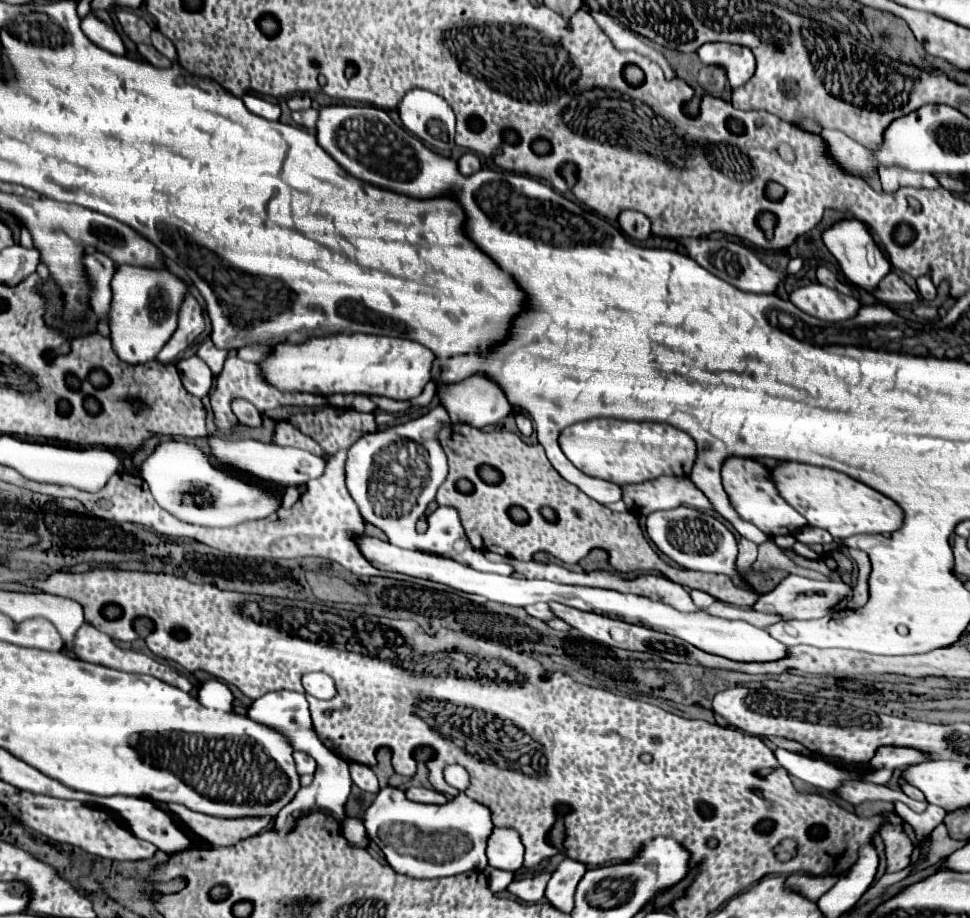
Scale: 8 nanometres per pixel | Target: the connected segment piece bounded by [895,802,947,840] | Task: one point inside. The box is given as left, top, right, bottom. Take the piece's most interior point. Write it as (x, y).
(923, 823)

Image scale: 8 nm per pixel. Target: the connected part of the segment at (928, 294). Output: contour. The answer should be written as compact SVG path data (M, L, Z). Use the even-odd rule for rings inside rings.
M919 276L917 278L917 288L919 288L919 294L925 298L925 300L933 300L937 296L937 288L931 280L931 276Z

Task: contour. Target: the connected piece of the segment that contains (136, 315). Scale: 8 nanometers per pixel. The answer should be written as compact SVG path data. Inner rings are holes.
M119 266L111 288L113 302L109 328L115 354L129 364L145 364L147 360L155 360L177 328L179 308L183 304L183 296L189 294L189 284L167 268Z

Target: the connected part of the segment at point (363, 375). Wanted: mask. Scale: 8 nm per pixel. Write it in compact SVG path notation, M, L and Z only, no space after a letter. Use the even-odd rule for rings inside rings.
M337 334L327 338L311 338L303 344L277 344L261 368L267 382L279 390L323 396L353 392L387 396L393 400L411 400L419 396L425 384L431 380L433 358L435 354L427 346L413 340L371 334Z

